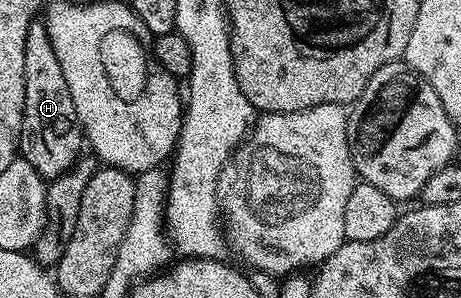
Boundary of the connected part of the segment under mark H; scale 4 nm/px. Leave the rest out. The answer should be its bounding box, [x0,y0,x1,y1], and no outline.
[20,23,84,181]

